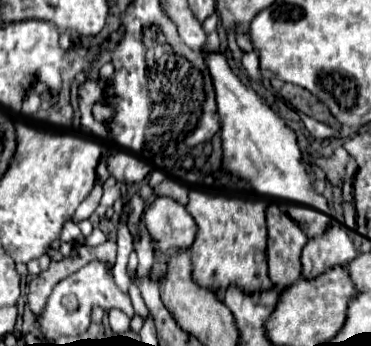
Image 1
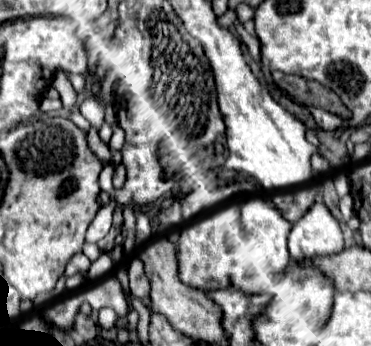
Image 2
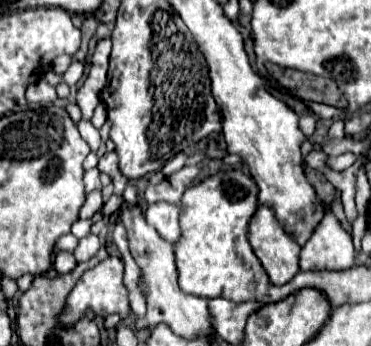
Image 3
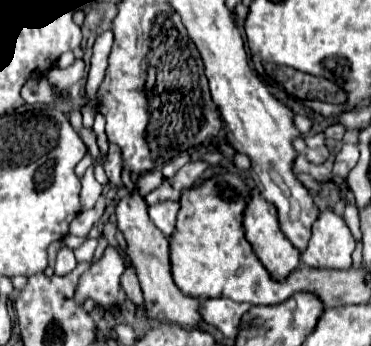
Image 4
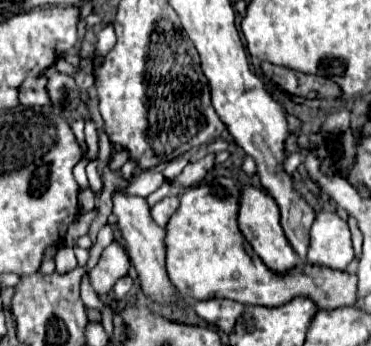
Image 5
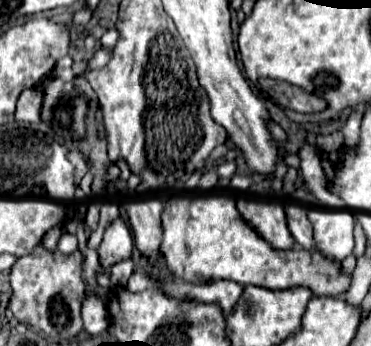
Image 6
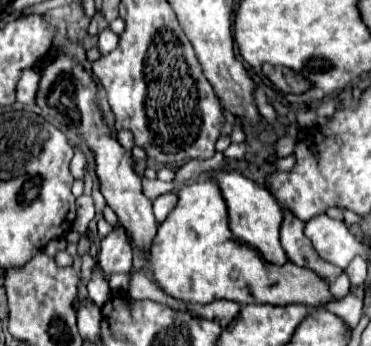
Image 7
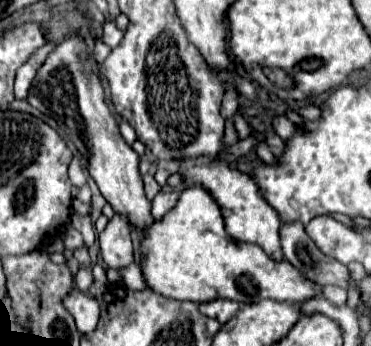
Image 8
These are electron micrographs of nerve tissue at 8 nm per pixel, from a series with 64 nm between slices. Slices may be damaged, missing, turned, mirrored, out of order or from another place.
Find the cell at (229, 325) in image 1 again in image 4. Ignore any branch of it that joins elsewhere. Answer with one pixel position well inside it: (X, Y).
(148, 249)

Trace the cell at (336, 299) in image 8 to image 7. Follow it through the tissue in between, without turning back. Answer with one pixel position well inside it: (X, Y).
(340, 290)

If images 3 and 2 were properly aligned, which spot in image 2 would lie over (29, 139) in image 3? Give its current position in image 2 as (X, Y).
(38, 155)

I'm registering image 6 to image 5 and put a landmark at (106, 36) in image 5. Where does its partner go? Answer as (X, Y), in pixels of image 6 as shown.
(105, 43)

